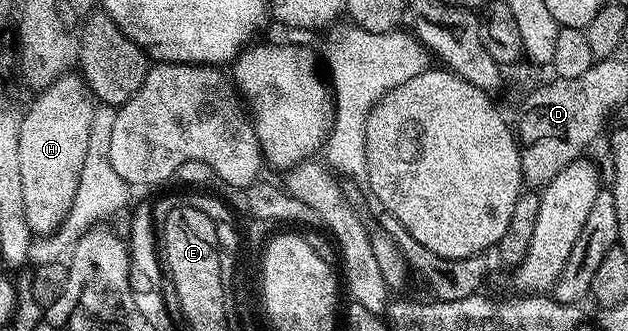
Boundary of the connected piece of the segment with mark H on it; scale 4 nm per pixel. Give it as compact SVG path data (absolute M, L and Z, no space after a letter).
M75 72L57 79L51 86L46 86L36 98L39 99L27 111L24 109L19 119L17 160L21 160L21 197L25 199L25 221L29 223L32 235L48 236L58 230L69 216L69 208L73 208L73 196L77 196L81 164L85 164L85 151L89 145L94 107L86 83Z

